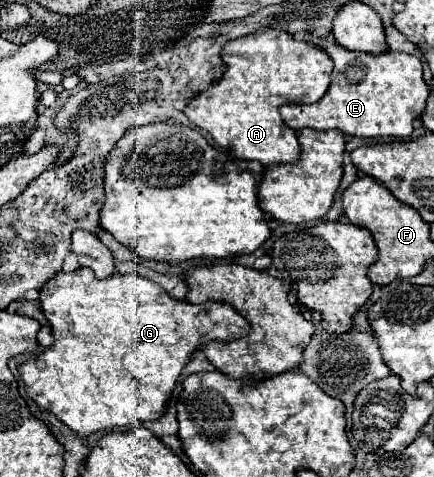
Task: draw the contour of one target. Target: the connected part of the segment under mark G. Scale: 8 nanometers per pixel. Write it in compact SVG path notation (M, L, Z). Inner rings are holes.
M81 267L73 273L55 275L41 289L41 307L53 329L55 343L37 359L19 367L27 395L41 411L53 413L79 437L115 427L135 427L145 421L157 421L171 398L171 391L185 369L191 355L209 341L241 339L249 331L249 323L227 303L193 305L175 301L159 285L135 275L115 273L109 279L97 279L91 269Z

